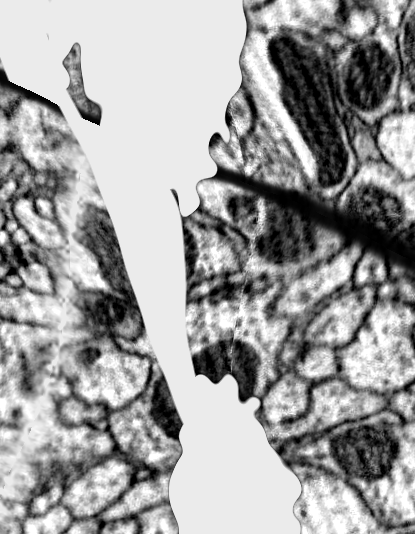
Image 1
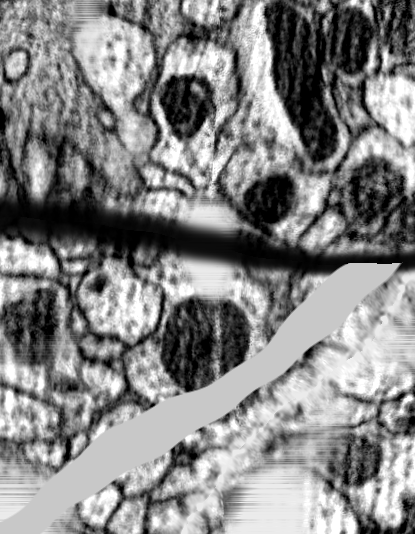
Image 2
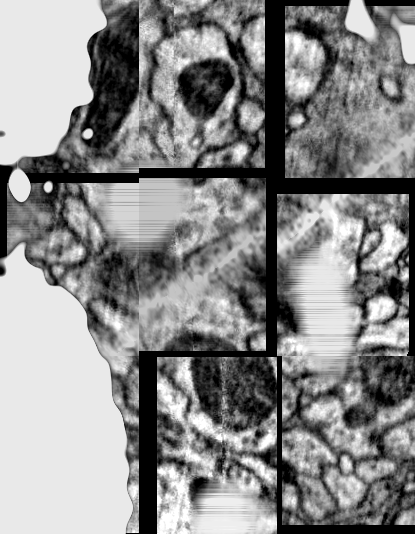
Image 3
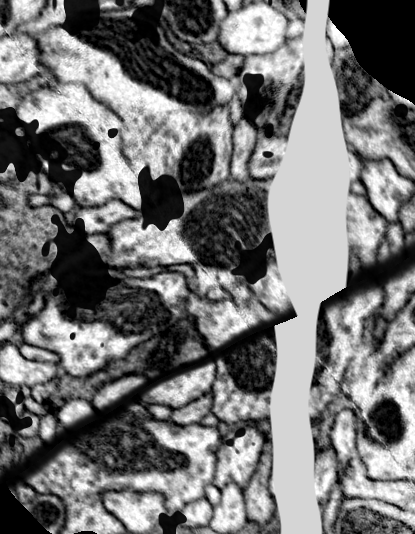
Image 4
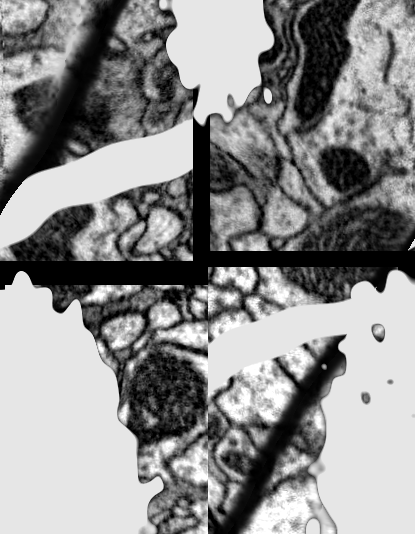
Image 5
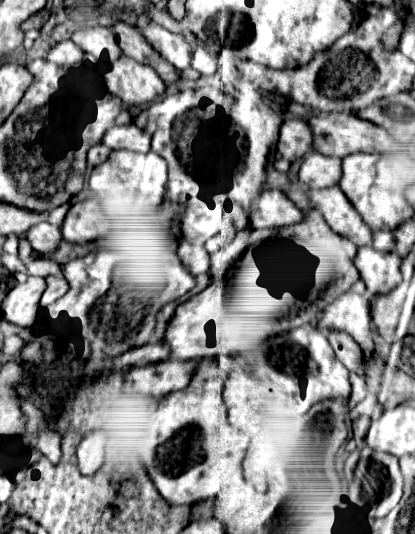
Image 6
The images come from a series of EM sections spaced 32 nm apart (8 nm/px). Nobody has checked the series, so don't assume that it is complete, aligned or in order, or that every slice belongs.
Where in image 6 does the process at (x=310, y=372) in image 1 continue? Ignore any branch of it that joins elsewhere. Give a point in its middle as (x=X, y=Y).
(x=317, y=170)

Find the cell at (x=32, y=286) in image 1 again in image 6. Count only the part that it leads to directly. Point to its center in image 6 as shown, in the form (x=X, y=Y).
(x=43, y=237)

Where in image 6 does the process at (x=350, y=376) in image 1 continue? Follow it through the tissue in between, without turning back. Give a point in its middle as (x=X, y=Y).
(x=374, y=181)

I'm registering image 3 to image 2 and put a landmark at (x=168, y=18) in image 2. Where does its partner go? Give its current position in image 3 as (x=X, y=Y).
(x=226, y=6)

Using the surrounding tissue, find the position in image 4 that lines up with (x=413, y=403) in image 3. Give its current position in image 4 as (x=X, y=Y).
(x=115, y=481)

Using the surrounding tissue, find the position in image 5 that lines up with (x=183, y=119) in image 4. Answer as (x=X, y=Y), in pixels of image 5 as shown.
(x=335, y=122)

